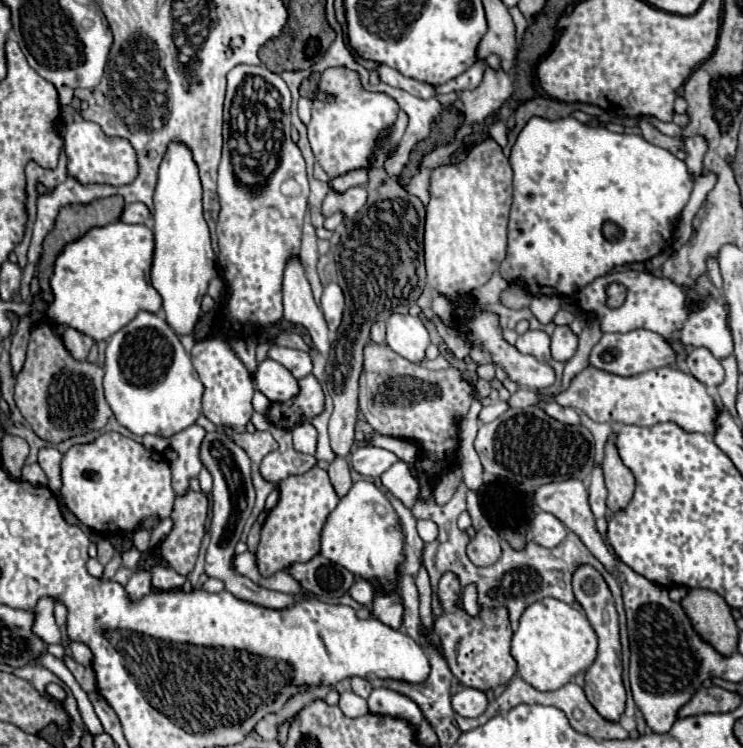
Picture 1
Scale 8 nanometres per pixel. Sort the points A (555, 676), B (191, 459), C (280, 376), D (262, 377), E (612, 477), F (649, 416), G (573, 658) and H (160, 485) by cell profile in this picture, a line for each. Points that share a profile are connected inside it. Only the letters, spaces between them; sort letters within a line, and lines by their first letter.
A G
B
C D
E
F
H

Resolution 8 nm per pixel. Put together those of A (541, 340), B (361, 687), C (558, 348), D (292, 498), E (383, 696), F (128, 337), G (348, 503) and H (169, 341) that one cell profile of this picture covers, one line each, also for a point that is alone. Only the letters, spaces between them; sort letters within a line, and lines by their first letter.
A
B
C
D
E
F H
G

